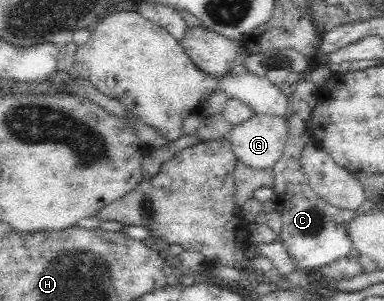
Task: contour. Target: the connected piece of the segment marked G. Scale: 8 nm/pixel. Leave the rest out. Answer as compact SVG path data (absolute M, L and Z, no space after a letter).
M255 114L249 121L233 126L227 138L237 161L253 169L271 169L281 159L288 140L287 119Z

